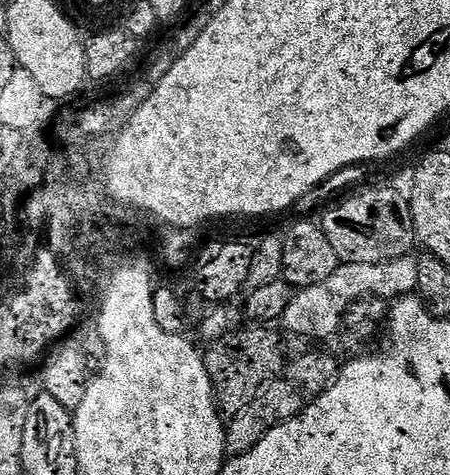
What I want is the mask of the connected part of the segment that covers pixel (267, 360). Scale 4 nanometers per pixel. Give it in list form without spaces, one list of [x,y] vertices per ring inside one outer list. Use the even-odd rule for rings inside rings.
[[[246,325],[241,329],[229,331],[218,339],[209,340],[204,358],[210,380],[214,383],[214,393],[221,410],[233,417],[244,409],[264,385],[283,374],[287,356],[282,356],[282,339],[266,325]]]

